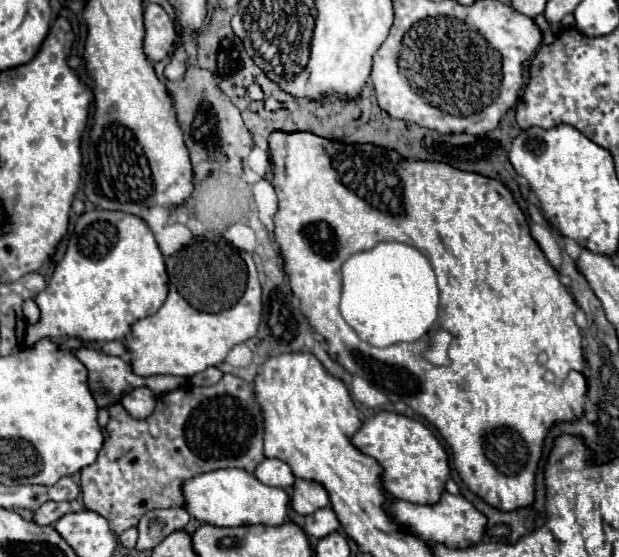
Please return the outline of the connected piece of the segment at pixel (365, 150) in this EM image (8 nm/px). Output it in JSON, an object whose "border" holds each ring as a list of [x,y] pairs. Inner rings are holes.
{"border":[[[272,133],[270,135],[270,151],[272,151],[272,171],[274,179],[272,185],[278,193],[278,213],[274,217],[276,229],[274,237],[280,243],[282,249],[282,259],[284,259],[284,269],[288,271],[290,277],[290,287],[292,293],[300,299],[302,313],[310,321],[310,325],[326,339],[328,343],[328,355],[338,361],[346,371],[352,375],[364,377],[372,381],[376,389],[386,393],[390,401],[392,393],[402,399],[406,405],[410,405],[418,415],[426,417],[444,437],[444,441],[452,447],[454,455],[454,467],[462,479],[462,483],[476,493],[480,499],[484,499],[490,507],[500,509],[500,511],[516,511],[522,507],[528,507],[534,503],[534,483],[536,483],[536,471],[538,463],[542,457],[544,449],[544,439],[550,431],[552,425],[556,423],[572,423],[578,421],[584,413],[584,401],[586,401],[586,377],[582,373],[584,369],[584,353],[582,353],[582,333],[578,325],[574,323],[574,313],[576,313],[576,303],[572,295],[566,291],[566,287],[560,283],[558,271],[546,261],[542,249],[536,245],[536,241],[530,235],[526,217],[518,209],[514,197],[510,191],[494,179],[482,177],[478,173],[462,173],[460,169],[454,169],[446,163],[432,163],[432,161],[406,161],[398,157],[394,151],[378,149],[374,145],[342,145],[340,141],[326,141],[324,137],[314,137],[314,133]],[[382,241],[398,241],[416,247],[426,259],[430,257],[430,265],[436,273],[438,279],[438,289],[440,289],[440,325],[452,333],[452,343],[450,343],[450,365],[448,367],[438,367],[430,365],[420,353],[422,351],[412,351],[410,343],[396,343],[384,349],[374,349],[372,345],[364,343],[356,331],[342,319],[338,303],[340,303],[340,293],[342,293],[342,265],[350,255],[370,251],[374,245]]]}

